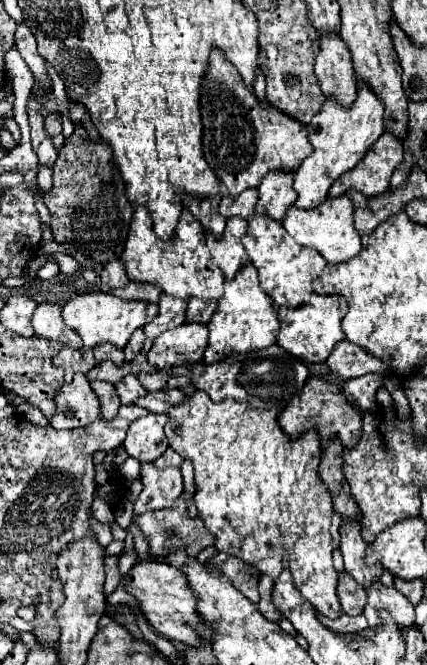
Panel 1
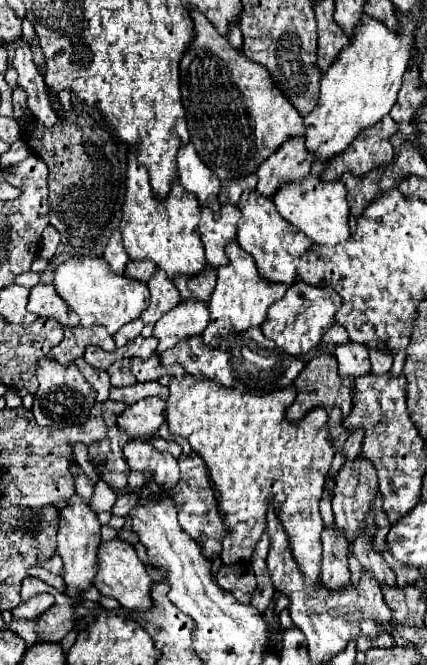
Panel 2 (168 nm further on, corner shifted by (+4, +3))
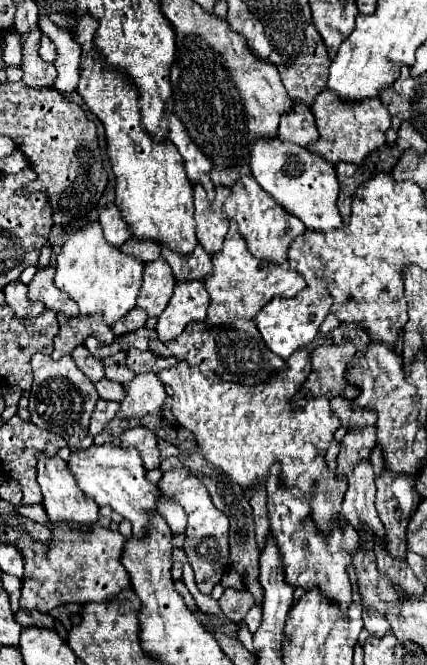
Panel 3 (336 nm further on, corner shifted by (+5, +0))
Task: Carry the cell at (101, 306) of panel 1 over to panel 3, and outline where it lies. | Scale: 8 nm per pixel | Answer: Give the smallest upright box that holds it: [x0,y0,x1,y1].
[55,221,143,327]

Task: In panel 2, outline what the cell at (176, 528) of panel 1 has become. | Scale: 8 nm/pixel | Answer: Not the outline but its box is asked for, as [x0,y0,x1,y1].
[170,454,226,560]

